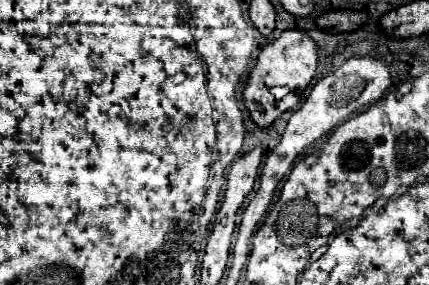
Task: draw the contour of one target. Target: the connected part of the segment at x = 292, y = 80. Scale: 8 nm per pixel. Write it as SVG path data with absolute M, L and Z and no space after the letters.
M296 29L294 31L284 31L278 39L268 43L260 51L258 61L256 61L254 69L248 73L248 81L244 85L244 105L250 113L250 119L258 127L266 129L282 115L282 111L278 111L276 105L274 105L272 93L268 91L274 85L288 85L290 87L290 93L284 99L284 111L296 107L300 103L302 95L304 95L304 89L308 87L308 83L314 77L316 65L318 65L318 49L316 49L314 41L308 37L308 33L304 33L304 31L296 31Z

